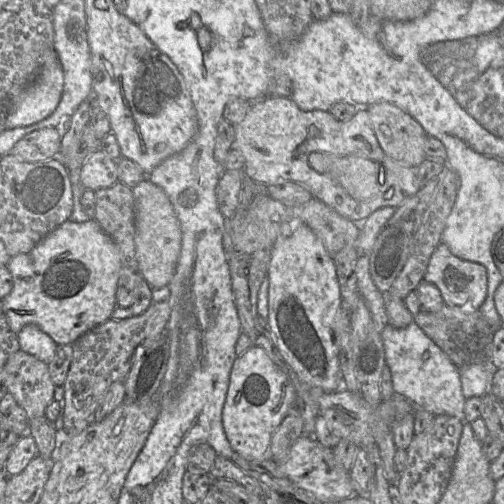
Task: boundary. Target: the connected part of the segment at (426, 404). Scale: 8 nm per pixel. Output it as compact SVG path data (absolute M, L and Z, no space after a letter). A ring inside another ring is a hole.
M414 321L404 328L388 324L381 336L394 392L407 398L416 408L424 409L434 416L449 415L465 421L466 398L462 393L460 369L423 330Z

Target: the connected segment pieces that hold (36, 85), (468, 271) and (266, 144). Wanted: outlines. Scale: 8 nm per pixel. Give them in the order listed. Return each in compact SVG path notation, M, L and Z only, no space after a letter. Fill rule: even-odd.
M55 54L42 66L34 80L14 99L5 129L30 126L57 108L64 87L64 72Z
M441 242L430 258L423 280L437 286L446 305L477 309L487 297L488 275L486 268L477 262L460 259Z
M269 96L263 99L252 101L251 107L241 122L235 125L235 140L233 148L238 150L244 157L244 175L254 185L269 186L279 182L295 182L305 186L314 198L323 202L328 207L334 209L341 216L356 222L362 223L367 217L379 208L400 206L406 199L415 195L421 188L415 175L415 168L402 164L385 154L381 148L372 124L370 121L368 107L359 107L355 115L348 121L337 120L329 111L301 110L290 97Z

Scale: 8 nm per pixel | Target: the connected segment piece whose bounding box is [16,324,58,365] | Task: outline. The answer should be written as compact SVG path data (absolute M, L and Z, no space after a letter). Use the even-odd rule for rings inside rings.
M28 324L16 335L20 350L35 356L47 365L55 357L58 344L36 325Z

